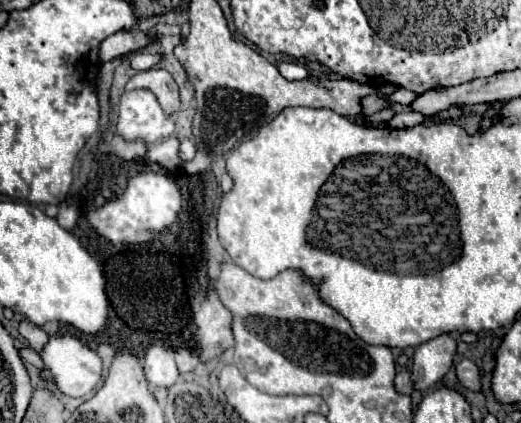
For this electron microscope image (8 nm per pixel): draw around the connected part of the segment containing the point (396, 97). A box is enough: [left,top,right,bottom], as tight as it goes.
[389,87,419,105]

